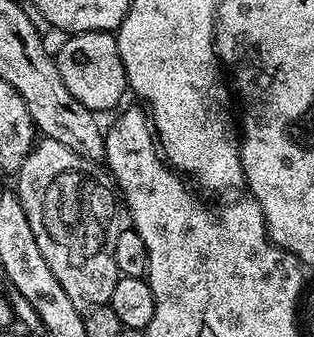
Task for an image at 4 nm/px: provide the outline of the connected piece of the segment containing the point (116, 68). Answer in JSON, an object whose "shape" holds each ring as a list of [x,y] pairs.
{"shape":[[[89,30],[83,34],[69,35],[65,40],[67,42],[59,50],[56,50],[58,71],[60,72],[60,80],[64,80],[64,88],[68,88],[68,92],[72,92],[72,96],[76,96],[76,100],[80,100],[80,104],[84,104],[84,108],[95,112],[112,109],[125,94],[128,94],[126,73],[124,72],[124,64],[120,60],[117,37],[105,30]]]}

